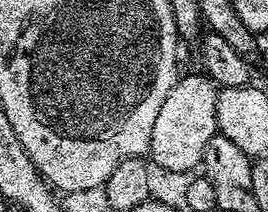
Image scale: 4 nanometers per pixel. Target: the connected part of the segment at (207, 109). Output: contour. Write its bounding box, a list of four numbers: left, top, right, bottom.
[148,72,218,175]

